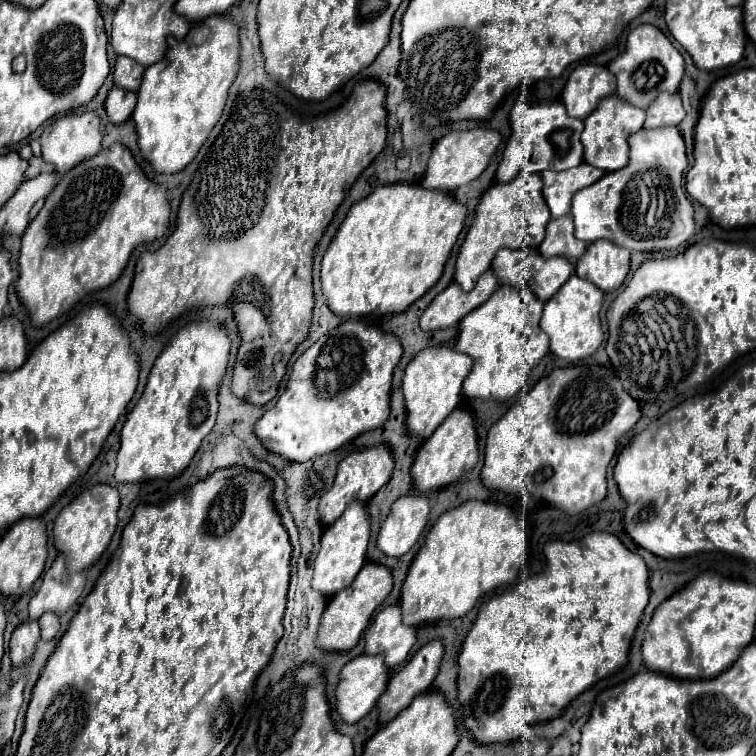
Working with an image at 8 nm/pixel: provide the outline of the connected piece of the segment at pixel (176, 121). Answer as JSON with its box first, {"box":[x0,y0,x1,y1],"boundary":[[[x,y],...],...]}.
{"box":[133,15,239,173],"boundary":[[[227,15],[195,23],[183,41],[169,39],[165,59],[147,67],[133,121],[141,155],[157,173],[179,173],[199,153],[221,117],[229,87],[239,69],[239,31]]]}

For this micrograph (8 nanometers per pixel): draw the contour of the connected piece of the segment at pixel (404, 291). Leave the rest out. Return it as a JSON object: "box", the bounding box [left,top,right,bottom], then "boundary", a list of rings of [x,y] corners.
{"box":[321,183,467,317],"boundary":[[[393,183],[393,185],[377,187],[369,197],[361,199],[359,203],[355,203],[351,207],[351,211],[345,217],[345,221],[341,223],[335,239],[331,241],[329,249],[323,255],[323,261],[321,261],[321,283],[323,283],[323,293],[327,297],[329,309],[335,315],[339,315],[339,317],[363,317],[363,315],[371,315],[371,313],[393,315],[393,313],[405,311],[413,301],[417,301],[421,295],[425,295],[439,281],[439,277],[443,273],[443,267],[445,267],[445,261],[449,259],[449,253],[451,253],[453,245],[457,243],[457,237],[459,237],[459,233],[463,229],[465,215],[467,215],[467,209],[451,193],[445,193],[445,191],[429,191],[429,189],[425,189],[421,185],[413,185],[413,183]]]}

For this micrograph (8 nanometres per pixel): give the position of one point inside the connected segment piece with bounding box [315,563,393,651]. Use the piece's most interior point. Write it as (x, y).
(348, 613)

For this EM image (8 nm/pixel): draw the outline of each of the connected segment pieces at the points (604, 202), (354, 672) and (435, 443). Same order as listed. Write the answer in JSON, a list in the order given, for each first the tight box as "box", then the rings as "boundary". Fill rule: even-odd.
[{"box":[571,127,695,251],"boundary":[[[677,127],[641,129],[629,137],[629,145],[631,145],[631,157],[629,157],[627,167],[623,167],[621,171],[605,173],[597,183],[593,183],[593,185],[585,187],[585,191],[577,191],[577,195],[573,195],[571,215],[573,215],[573,223],[575,223],[575,235],[577,235],[577,239],[587,241],[587,243],[593,243],[597,239],[609,239],[631,251],[675,249],[683,241],[687,241],[695,229],[693,207],[681,185],[683,171],[687,167],[683,137]],[[639,185],[649,185],[651,191],[641,191]]]},{"box":[337,655,387,723],"boundary":[[[359,655],[355,659],[351,659],[339,673],[339,683],[337,683],[337,713],[341,715],[341,719],[345,723],[357,723],[359,719],[363,719],[377,703],[377,699],[381,697],[381,693],[387,687],[387,667],[381,659],[381,655]]]},{"box":[411,409,479,491],"boundary":[[[455,409],[437,429],[435,433],[421,445],[411,465],[411,477],[417,491],[441,489],[453,481],[457,481],[463,473],[471,471],[479,461],[479,447],[477,447],[477,433],[475,423],[469,411]]]}]

